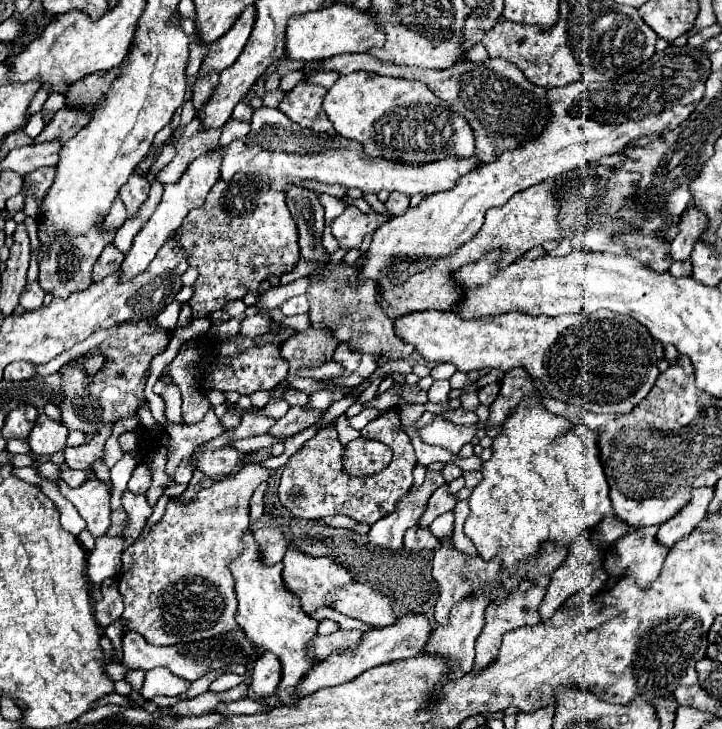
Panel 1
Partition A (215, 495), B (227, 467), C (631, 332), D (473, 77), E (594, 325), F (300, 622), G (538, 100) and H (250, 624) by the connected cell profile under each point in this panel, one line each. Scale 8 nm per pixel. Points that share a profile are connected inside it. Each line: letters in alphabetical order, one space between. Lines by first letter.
A
B
C E
D G
F H

